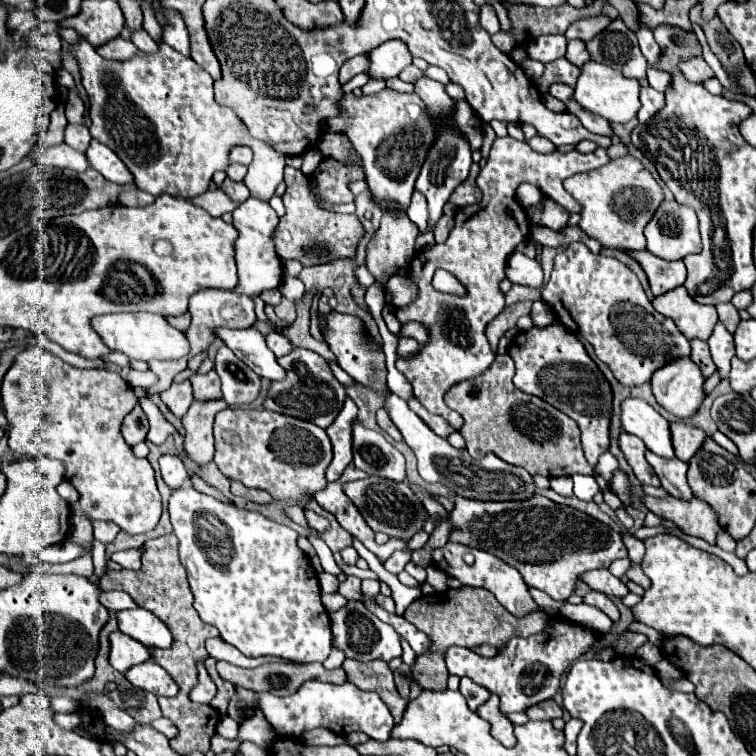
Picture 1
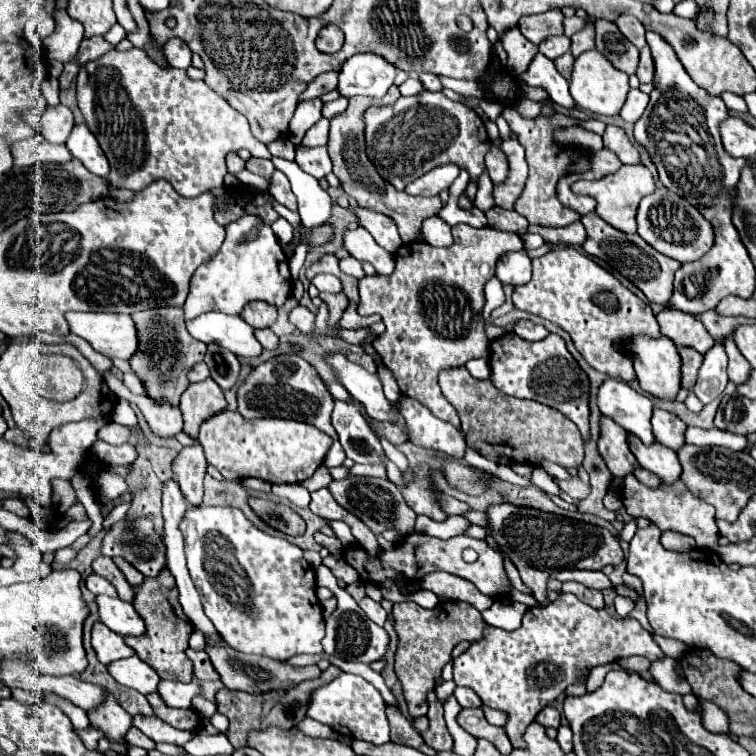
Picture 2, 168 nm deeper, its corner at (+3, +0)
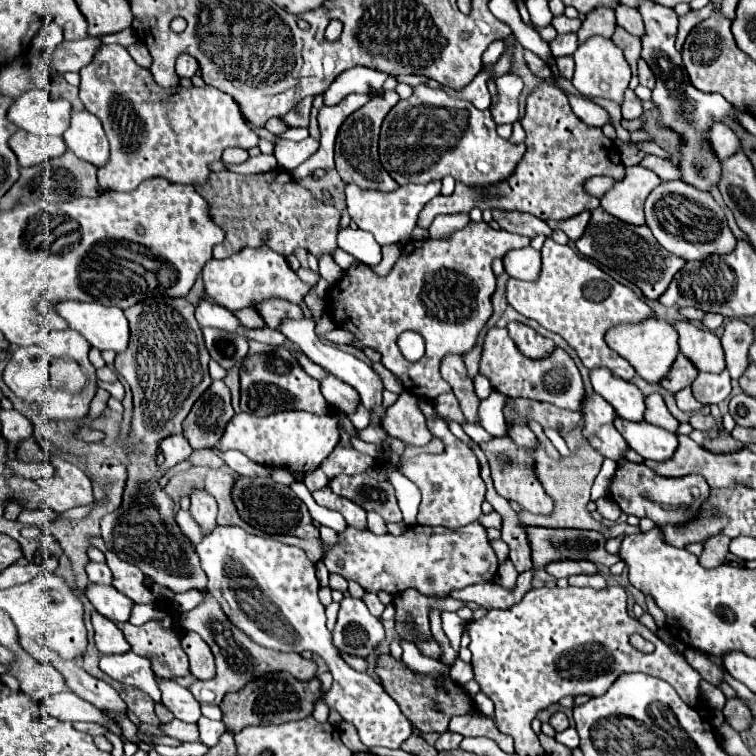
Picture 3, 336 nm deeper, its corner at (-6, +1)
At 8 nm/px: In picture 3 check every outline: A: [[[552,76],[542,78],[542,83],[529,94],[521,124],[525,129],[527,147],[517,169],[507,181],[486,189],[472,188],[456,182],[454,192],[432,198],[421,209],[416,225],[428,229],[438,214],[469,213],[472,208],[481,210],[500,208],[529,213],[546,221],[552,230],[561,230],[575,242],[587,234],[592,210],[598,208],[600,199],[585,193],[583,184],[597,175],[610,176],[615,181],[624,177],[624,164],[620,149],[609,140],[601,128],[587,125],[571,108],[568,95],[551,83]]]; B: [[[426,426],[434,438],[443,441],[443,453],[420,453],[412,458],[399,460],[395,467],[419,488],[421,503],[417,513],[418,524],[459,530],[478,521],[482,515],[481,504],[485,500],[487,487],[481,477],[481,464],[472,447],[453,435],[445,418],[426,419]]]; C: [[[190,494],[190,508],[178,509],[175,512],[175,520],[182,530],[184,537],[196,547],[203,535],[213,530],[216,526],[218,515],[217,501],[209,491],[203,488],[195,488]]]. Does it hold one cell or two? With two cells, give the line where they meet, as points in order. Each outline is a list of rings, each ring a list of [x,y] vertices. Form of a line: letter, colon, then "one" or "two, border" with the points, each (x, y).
A: two, border (590, 212), (583, 211), (564, 219), (549, 218), (546, 221)
B: one
C: two, border (189, 509), (190, 514), (201, 529), (202, 535)

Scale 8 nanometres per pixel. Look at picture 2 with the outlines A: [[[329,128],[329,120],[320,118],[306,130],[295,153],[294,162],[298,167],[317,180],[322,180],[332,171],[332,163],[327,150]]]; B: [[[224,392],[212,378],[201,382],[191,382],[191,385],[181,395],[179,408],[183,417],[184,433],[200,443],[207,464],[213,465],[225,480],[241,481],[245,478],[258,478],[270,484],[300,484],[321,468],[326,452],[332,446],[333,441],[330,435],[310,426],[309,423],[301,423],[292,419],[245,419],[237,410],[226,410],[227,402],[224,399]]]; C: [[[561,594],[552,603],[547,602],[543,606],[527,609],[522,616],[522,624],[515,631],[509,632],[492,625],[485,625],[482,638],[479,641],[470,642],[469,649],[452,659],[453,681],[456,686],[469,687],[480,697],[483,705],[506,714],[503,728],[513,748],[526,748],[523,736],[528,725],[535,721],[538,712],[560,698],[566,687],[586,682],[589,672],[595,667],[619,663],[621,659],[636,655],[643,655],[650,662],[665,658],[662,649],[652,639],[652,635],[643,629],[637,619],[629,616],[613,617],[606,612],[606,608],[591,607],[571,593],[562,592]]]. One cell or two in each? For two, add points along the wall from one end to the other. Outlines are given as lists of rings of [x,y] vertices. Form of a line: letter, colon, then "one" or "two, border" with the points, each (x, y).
A: two, border (299, 146), (313, 146), (326, 146)
B: two, border (225, 410), (223, 409), (217, 414), (210, 416), (198, 428), (196, 440)
C: one

